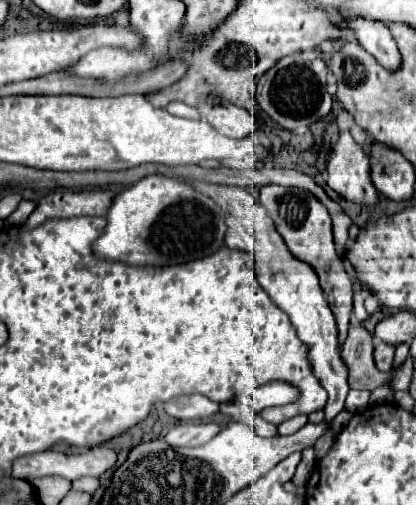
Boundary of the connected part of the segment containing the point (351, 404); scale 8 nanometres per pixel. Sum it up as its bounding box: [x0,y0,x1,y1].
[345,391,369,413]

